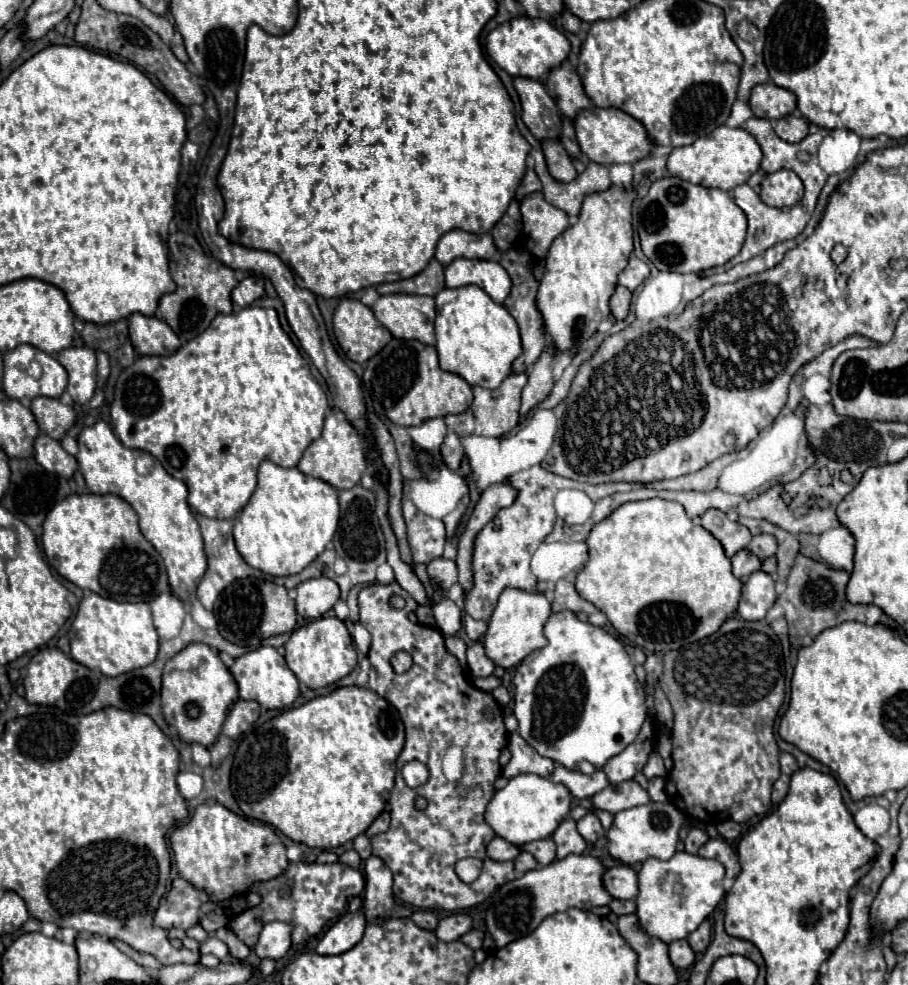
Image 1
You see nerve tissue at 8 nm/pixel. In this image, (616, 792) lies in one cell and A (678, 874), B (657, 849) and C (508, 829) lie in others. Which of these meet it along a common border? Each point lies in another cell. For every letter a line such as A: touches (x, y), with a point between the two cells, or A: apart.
A: apart
B: touches (631, 807)
C: apart

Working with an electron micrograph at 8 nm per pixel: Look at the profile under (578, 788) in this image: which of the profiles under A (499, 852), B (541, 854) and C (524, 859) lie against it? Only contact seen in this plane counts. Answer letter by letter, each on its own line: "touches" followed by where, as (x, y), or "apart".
A: apart
B: apart
C: apart

